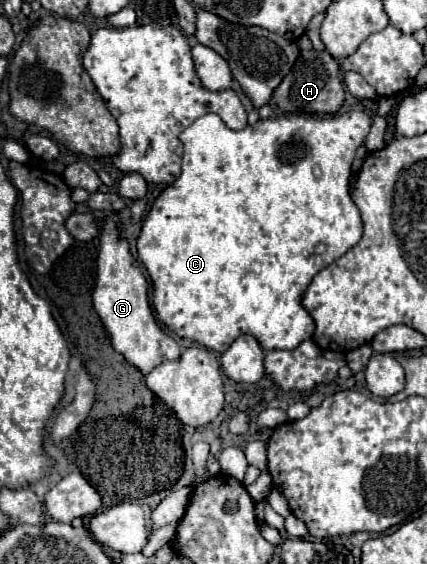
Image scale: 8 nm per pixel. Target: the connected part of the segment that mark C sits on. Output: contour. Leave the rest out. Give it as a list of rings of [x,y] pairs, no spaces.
[[[353,110],[353,112],[321,116],[321,118],[285,114],[281,118],[259,120],[257,124],[247,126],[243,130],[229,130],[217,114],[205,114],[197,118],[189,128],[185,128],[179,134],[179,140],[185,146],[181,176],[173,184],[169,184],[153,202],[143,222],[141,234],[137,238],[137,256],[143,262],[145,270],[149,272],[153,284],[153,308],[157,312],[157,318],[179,338],[187,338],[189,342],[195,342],[219,354],[225,352],[231,346],[231,342],[243,334],[251,334],[261,344],[263,350],[295,350],[295,346],[311,338],[315,330],[315,322],[309,316],[309,312],[301,306],[301,298],[309,282],[317,272],[321,272],[325,266],[329,266],[331,262],[341,258],[349,248],[353,248],[363,236],[361,214],[349,194],[349,176],[351,176],[351,162],[355,158],[357,148],[363,144],[365,136],[369,134],[369,126],[371,126],[369,114]]]

